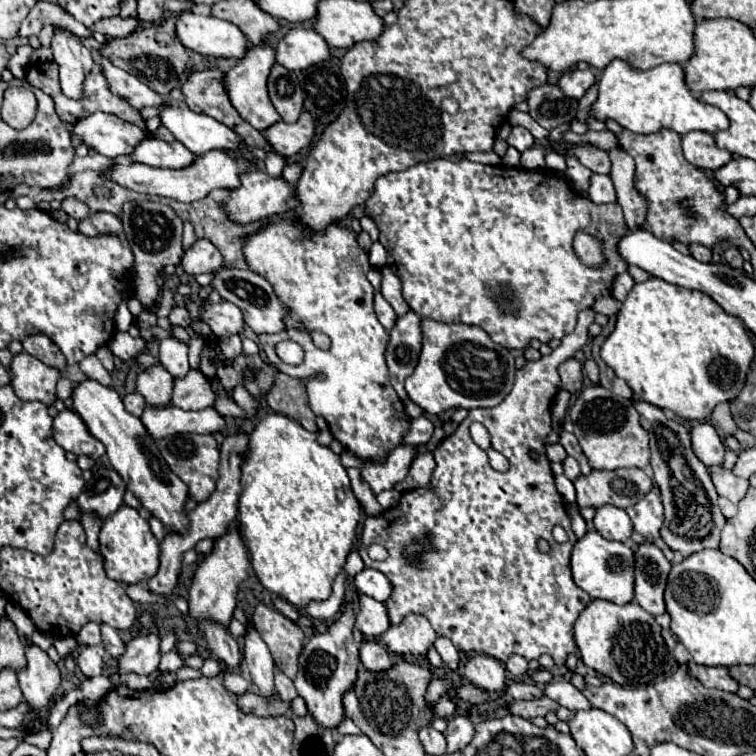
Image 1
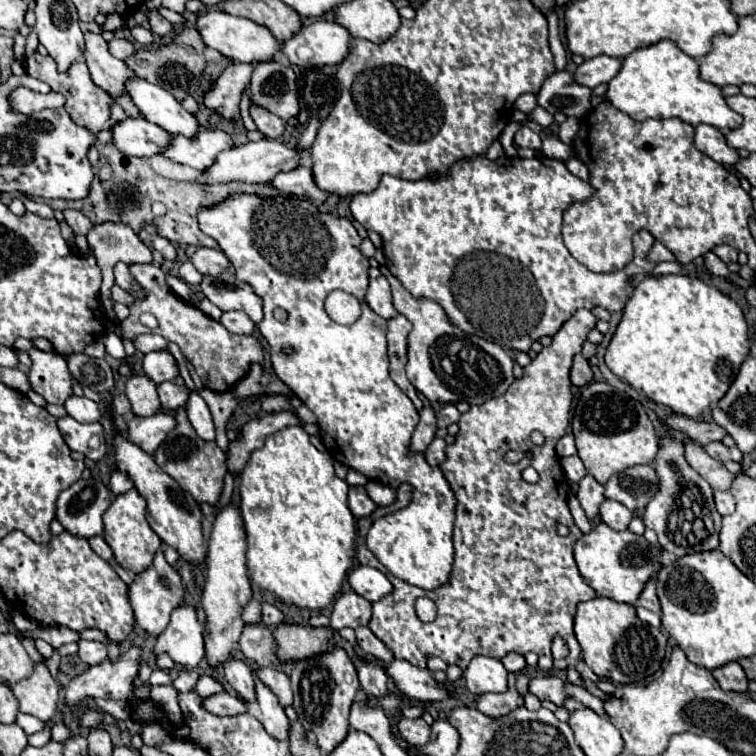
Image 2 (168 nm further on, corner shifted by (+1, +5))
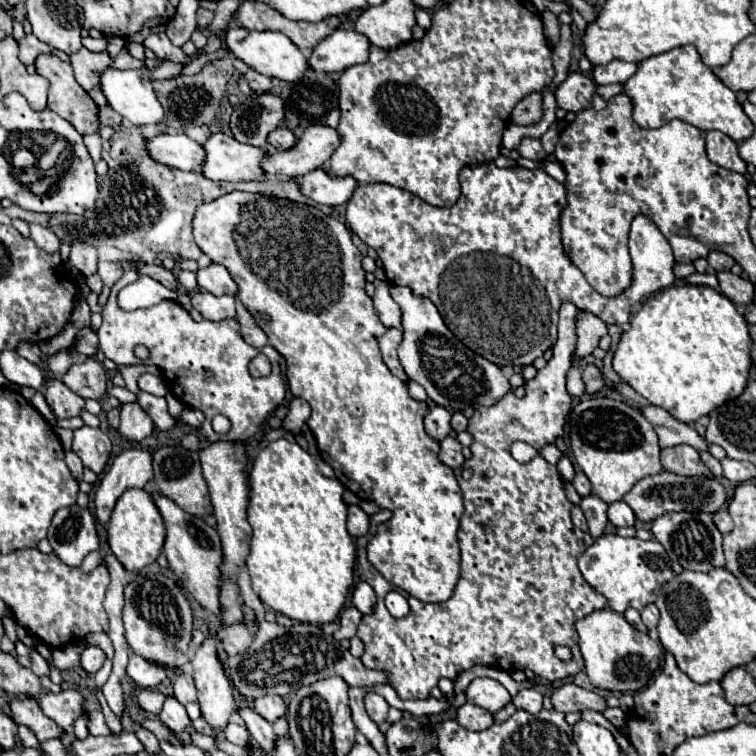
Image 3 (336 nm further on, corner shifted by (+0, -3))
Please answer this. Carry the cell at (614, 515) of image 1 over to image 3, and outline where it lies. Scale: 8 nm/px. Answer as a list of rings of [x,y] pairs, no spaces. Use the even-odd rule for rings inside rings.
[[[613,502],[613,504],[609,504],[607,516],[609,516],[609,522],[613,526],[633,526],[635,520],[637,520],[635,514],[633,514],[633,510],[625,502]]]

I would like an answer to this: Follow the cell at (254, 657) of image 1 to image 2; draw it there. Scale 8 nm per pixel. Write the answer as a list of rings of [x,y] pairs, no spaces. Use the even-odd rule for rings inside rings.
[[[256,676],[256,702],[262,712],[262,726],[266,728],[266,732],[278,740],[288,740],[290,720],[284,714],[284,708],[278,702],[276,694],[258,676]]]

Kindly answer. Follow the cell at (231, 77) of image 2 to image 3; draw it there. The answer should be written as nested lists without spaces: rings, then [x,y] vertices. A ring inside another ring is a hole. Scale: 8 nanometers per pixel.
[[[249,68],[247,74],[245,74],[251,90],[271,90],[271,78],[265,76],[265,74],[259,74],[257,70]]]

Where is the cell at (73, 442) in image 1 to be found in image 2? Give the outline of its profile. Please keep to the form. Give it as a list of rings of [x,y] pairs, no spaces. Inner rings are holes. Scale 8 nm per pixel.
[[[62,416],[62,418],[58,418],[58,430],[60,430],[60,434],[64,436],[66,444],[70,446],[70,450],[82,452],[84,456],[88,456],[88,458],[92,458],[92,460],[100,460],[100,458],[104,456],[104,452],[106,452],[106,446],[104,446],[104,440],[102,440],[102,438],[104,438],[104,428],[102,428],[102,424],[100,424],[100,422],[82,424],[82,422],[76,422],[72,416]],[[92,436],[100,436],[100,440],[102,440],[102,444],[100,444],[100,448],[98,448],[96,452],[92,452],[92,450],[88,448],[88,440],[90,440]]]

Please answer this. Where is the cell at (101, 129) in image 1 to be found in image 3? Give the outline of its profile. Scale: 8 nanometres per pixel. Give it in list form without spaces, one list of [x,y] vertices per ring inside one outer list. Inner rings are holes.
[[[161,134],[147,140],[149,154],[171,168],[183,172],[201,172],[205,164],[203,144],[191,140],[185,134]]]

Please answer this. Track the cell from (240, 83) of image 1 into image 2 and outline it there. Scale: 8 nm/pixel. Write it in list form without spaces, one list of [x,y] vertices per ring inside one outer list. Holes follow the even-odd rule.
[[[250,104],[250,116],[254,120],[254,124],[258,126],[258,130],[266,136],[266,138],[280,138],[284,132],[284,120],[278,118],[276,114],[268,112],[266,108],[258,106],[258,104]]]

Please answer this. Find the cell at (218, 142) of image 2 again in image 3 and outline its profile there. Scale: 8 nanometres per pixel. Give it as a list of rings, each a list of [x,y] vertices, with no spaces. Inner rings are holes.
[[[223,132],[213,134],[203,146],[207,150],[207,162],[203,166],[203,174],[207,178],[227,182],[251,182],[265,178],[261,162],[267,156],[267,150],[241,144]]]

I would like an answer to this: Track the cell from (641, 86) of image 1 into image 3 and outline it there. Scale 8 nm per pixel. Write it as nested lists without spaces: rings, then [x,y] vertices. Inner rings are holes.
[[[679,46],[643,60],[635,76],[625,82],[623,92],[633,100],[633,118],[643,128],[659,128],[665,122],[679,118],[705,132],[719,130],[735,142],[743,142],[755,132],[753,122],[737,102],[737,94],[703,64],[695,46]]]

